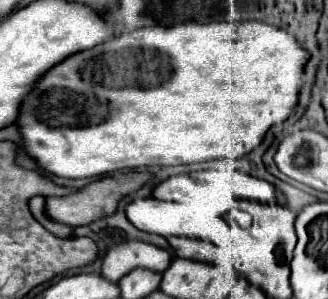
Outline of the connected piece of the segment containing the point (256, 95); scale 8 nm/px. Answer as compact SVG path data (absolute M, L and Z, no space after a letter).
M221 21L221 23L207 23L207 25L179 23L173 27L163 27L163 25L141 27L133 33L121 33L119 37L113 37L87 51L79 51L77 55L69 55L67 59L51 67L45 75L41 75L19 107L17 127L23 137L23 147L27 155L33 157L43 171L53 173L57 177L65 177L65 179L99 177L99 175L109 175L121 169L135 169L135 167L145 167L145 165L183 165L183 163L199 163L199 161L221 159L221 157L239 159L261 143L263 135L255 135L255 133L267 133L267 129L273 123L279 123L287 119L289 113L293 113L299 87L301 87L303 67L307 59L309 59L309 53L303 47L299 47L297 39L291 33L275 29L261 21L237 23L237 25Z

